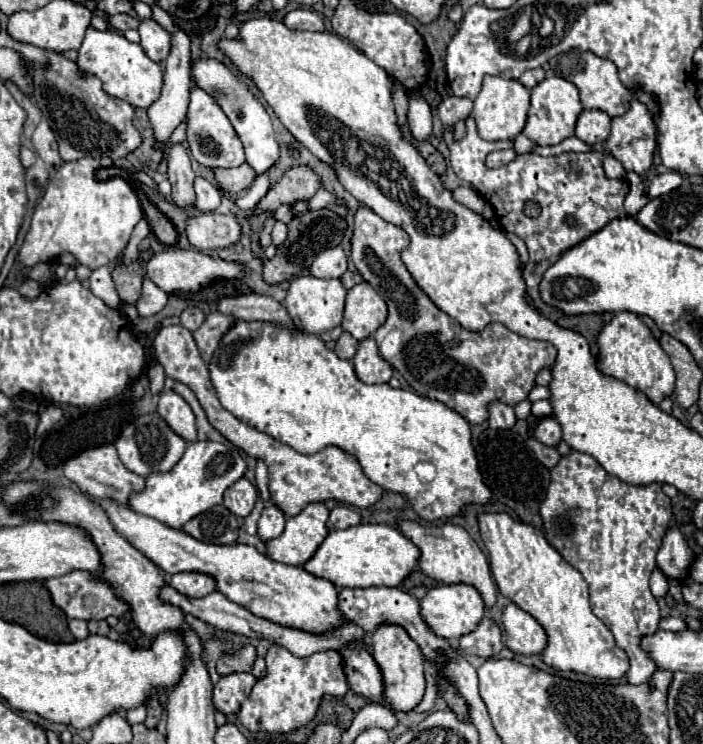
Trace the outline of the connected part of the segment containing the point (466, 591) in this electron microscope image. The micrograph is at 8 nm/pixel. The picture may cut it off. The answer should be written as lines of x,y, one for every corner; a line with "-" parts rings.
470,584
434,586
422,598
420,606
422,606
422,616
428,622
428,626
432,628
432,632
446,638
446,640
448,638
460,638
460,636
472,632
486,614
486,606
484,606
484,600
482,600
480,592

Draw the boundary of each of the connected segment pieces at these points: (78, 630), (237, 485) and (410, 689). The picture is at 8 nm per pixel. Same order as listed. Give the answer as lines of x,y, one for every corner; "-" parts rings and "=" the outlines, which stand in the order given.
70,620
70,622
68,622
68,628
70,628
70,632
74,634
74,638
78,638
78,640
82,640
82,638
88,636
86,620
=
240,478
232,486
226,488
226,492
224,492
224,506
230,512
234,512
236,516
244,518
254,508
256,496
258,496
256,488
246,478
=
380,624
370,636
372,656
384,672
384,702
394,710
412,710
424,696
424,656
418,644
408,636
408,632
398,624

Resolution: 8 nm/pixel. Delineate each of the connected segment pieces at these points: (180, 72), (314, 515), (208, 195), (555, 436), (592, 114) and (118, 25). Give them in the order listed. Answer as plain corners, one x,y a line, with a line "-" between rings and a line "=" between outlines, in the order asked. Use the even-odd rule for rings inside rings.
150,4
150,8
154,12
154,20
158,24
162,24
162,28
166,28
168,32
174,32
174,48
172,48
170,56
166,58
162,94
148,108
148,118
150,118
150,124
154,128
154,148
156,150
164,150
170,134
186,118
186,104
188,104
188,94
190,94
190,38
180,28
174,26
172,18
168,16
168,12
162,12
162,8
154,8
154,4
=
322,502
308,504
300,514
288,518
284,532
278,538
266,542
266,556
292,566
300,566
310,560
328,536
328,514
330,512
=
196,178
196,208
202,212
212,212
220,206
220,190
206,178
=
542,416
542,418
538,418
538,424
536,424
536,428
534,428
534,436
536,436
540,442
548,444
548,446
556,446
558,440
562,438
560,424
556,422
554,416
=
584,110
576,122
576,136
588,146
600,144
610,136
610,120
602,110
=
94,10
94,14
98,14
98,16
102,16
102,18
106,18
116,30
120,30
120,32
126,32
126,30
130,30
130,28
134,28
134,30
138,30
138,26
140,26
140,20
138,18
132,18
132,16
128,16
128,14
116,14
116,16
104,16
104,12
100,12
100,10

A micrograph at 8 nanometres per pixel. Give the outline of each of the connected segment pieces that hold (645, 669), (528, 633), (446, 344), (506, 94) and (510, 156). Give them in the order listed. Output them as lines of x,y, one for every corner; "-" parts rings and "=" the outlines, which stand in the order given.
570,450
570,454
560,456
558,464
550,470
550,484
544,502
540,504
542,528
546,540
558,550
558,554
578,568
584,580
590,586
590,604
592,612
612,630
616,638
616,646
626,652
630,660
630,670
626,674
630,684
650,682
650,676
658,670
654,662
642,648
638,648
638,636
646,632
658,630
660,610
658,602
650,592
648,580
650,572
656,568
656,552
662,544
662,538
668,530
668,522
672,518
670,498
662,492
660,484
648,486
630,486
620,478
608,474
590,454
=
508,604
504,608
502,624
504,624
504,642
512,652
530,656
540,654
546,648
548,636
544,628
538,624
536,618
532,618
516,604
=
360,208
354,216
354,236
352,236
352,262
356,270
362,274
362,278
384,298
388,304
388,318
386,322
374,332
376,342
382,342
392,330
402,332
404,348
400,356
396,356
392,366
406,378
406,382
422,396
430,400
438,400
446,404
452,410
458,410
460,416
464,416
470,424
482,424
488,420
488,404
494,400
500,400
504,404
516,406
520,400
526,400
528,392
534,388
534,378
538,370
550,368
550,364
556,358
556,348
550,342
530,340
524,336
514,334
504,324
488,324
482,332
472,332
462,328
454,318
450,318
446,312
442,312
414,282
410,272
406,270
404,262
400,260
400,252
410,244
410,236
374,214
368,208
=
486,76
482,90
480,90
478,98
474,100
474,110
472,110
480,138
490,140
490,142
514,140
526,124
528,108
530,108
530,90
524,88
518,80
506,80
500,76
=
500,150
500,152
492,152
492,154
488,154
486,156
486,168
500,168
500,166
504,166
504,164
508,164
508,162
512,162
514,160
514,156
516,156
516,152
514,150

